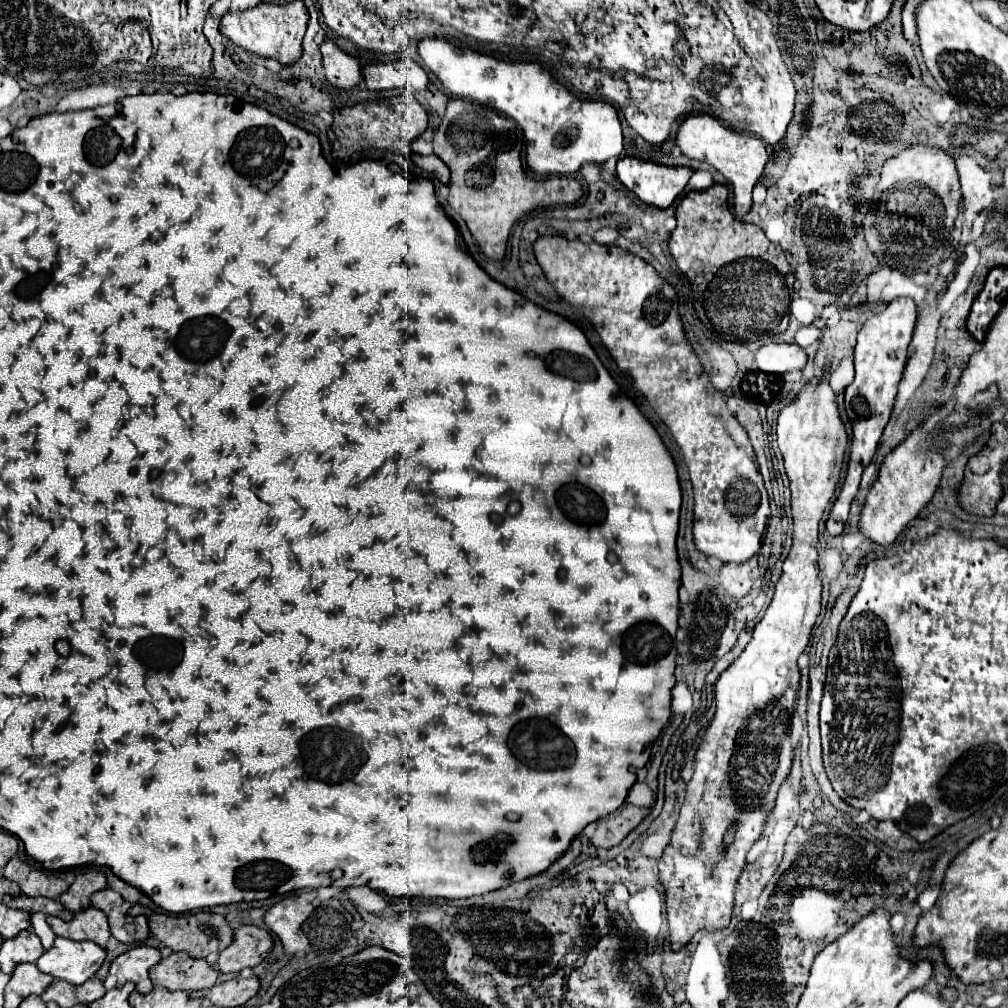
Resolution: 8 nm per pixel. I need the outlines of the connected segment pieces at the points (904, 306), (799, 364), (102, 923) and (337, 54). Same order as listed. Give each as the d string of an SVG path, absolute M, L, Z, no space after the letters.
M895 298L885 310L873 314L857 334L855 344L855 380L845 390L845 410L851 420L853 438L851 438L851 454L849 454L849 470L841 488L839 498L833 504L833 510L827 520L827 532L831 536L839 536L845 528L849 506L859 490L861 472L871 462L879 438L893 416L893 404L897 396L897 386L903 376L903 368L907 362L907 348L913 336L917 318L917 308L911 298Z
M765 344L755 354L757 368L767 374L787 374L793 370L803 370L807 364L807 354L797 344Z
M93 906L87 910L81 910L71 922L65 922L57 916L47 916L47 922L57 936L63 936L69 940L93 940L103 948L111 936L107 916Z
M325 40L321 46L321 56L323 56L323 68L325 68L325 78L329 84L335 88L353 88L361 82L361 66L357 58L345 54L335 46L333 40Z

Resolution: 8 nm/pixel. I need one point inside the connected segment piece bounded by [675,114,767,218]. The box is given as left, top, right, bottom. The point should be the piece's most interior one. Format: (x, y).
(740, 158)

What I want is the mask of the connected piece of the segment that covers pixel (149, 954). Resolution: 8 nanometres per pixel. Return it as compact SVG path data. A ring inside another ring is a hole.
M135 946L111 962L109 974L117 978L117 986L123 986L123 982L133 982L137 992L145 994L153 988L149 980L149 968L153 968L159 960L161 952L157 948Z

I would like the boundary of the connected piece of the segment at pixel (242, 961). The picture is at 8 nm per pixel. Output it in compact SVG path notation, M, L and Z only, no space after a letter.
M241 926L233 934L233 942L219 954L217 966L221 972L241 972L247 966L257 966L263 958L257 954L255 946L259 940L267 938L269 934L257 926Z

